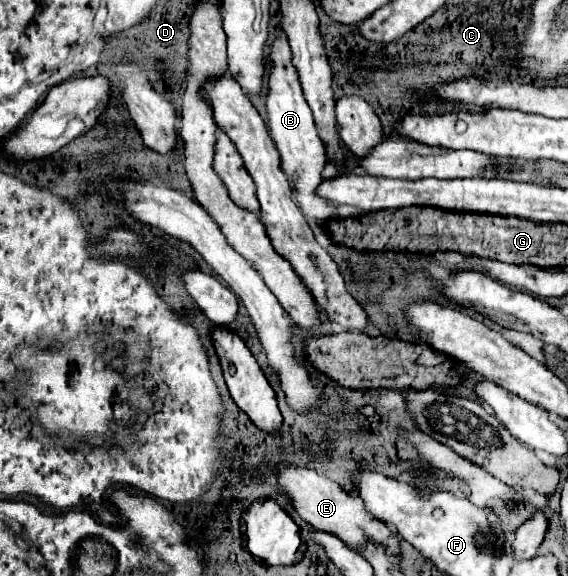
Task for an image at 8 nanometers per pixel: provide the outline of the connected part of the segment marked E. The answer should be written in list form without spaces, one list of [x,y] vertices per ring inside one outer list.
[[[280,466],[278,470],[280,470],[280,474],[278,474],[280,488],[284,488],[290,494],[296,512],[306,522],[310,522],[316,530],[332,532],[334,536],[338,536],[344,544],[348,544],[354,550],[362,548],[366,542],[374,540],[376,544],[384,546],[388,556],[400,554],[398,536],[382,520],[378,520],[364,508],[364,502],[360,500],[360,496],[344,492],[336,482],[332,482],[326,476],[320,476],[316,470],[308,470],[302,466]]]

